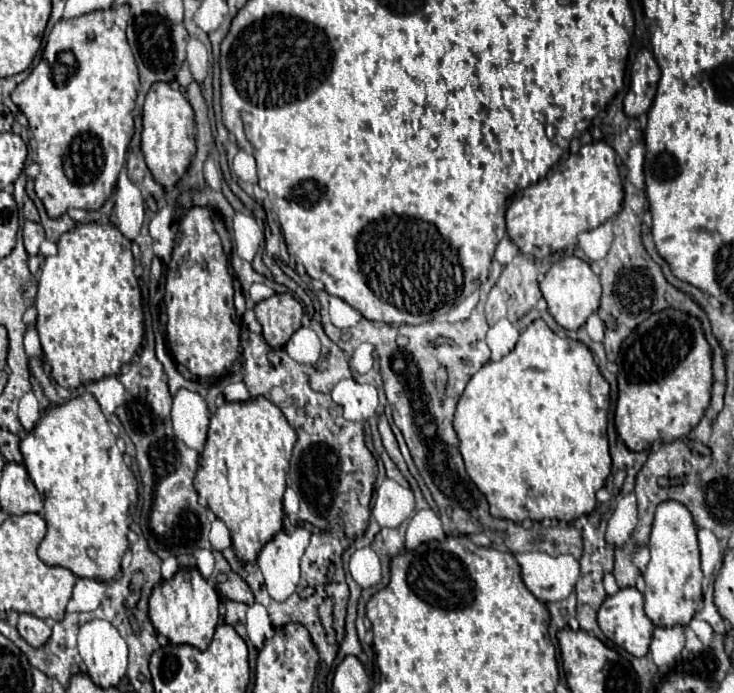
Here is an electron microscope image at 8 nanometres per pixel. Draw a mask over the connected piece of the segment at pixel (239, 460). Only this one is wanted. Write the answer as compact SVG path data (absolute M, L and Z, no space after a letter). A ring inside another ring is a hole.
M258 395L258 399L250 397L246 401L224 401L210 417L208 439L200 455L194 487L198 495L206 497L208 507L214 511L214 515L230 529L236 555L244 563L254 563L262 545L282 529L282 495L286 489L286 471L290 467L294 443L296 431L290 427L290 423L286 423L282 411L262 395Z

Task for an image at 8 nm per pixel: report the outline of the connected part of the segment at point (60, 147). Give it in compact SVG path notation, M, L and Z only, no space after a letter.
M112 7L108 11L92 11L92 13L80 15L76 19L62 19L62 21L58 21L54 25L50 37L48 37L48 43L44 47L44 53L42 53L40 63L32 69L30 77L24 79L14 89L12 99L20 107L20 111L28 117L30 131L32 131L32 137L34 137L34 143L36 143L36 163L40 165L40 173L34 179L36 195L44 203L46 213L52 219L58 219L58 217L66 215L68 209L86 209L86 211L100 209L104 205L104 201L112 195L112 191L116 187L116 181L118 181L118 173L120 173L120 169L126 163L126 149L128 149L130 139L134 135L132 109L134 109L134 103L136 103L136 93L138 93L138 83L140 83L138 81L138 69L134 65L134 55L132 55L132 49L130 49L130 45L126 41L126 19L128 19L128 7Z

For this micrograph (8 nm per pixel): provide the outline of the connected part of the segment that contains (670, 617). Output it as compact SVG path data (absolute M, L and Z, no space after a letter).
M666 501L656 509L656 517L650 533L650 561L644 575L646 581L646 615L654 625L672 627L672 625L688 625L694 617L698 601L702 599L702 567L700 567L700 549L696 539L694 517L682 503Z

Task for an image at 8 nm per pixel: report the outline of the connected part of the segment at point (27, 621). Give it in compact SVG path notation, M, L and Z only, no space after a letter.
M22 613L18 619L18 633L22 635L22 639L26 639L26 643L30 643L30 647L44 647L52 635L52 629L46 621Z

